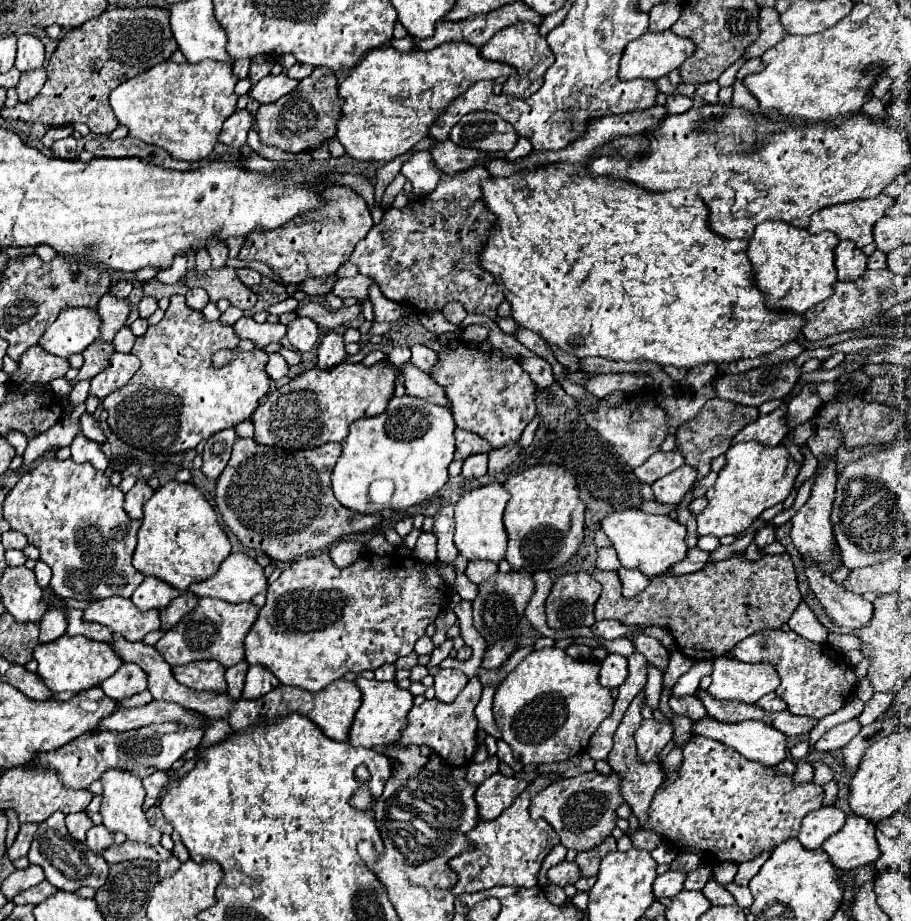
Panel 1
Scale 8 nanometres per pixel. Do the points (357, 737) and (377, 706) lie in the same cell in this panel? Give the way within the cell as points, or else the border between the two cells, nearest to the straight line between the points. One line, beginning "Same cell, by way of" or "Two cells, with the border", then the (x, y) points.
Same cell, by way of (370, 725)

